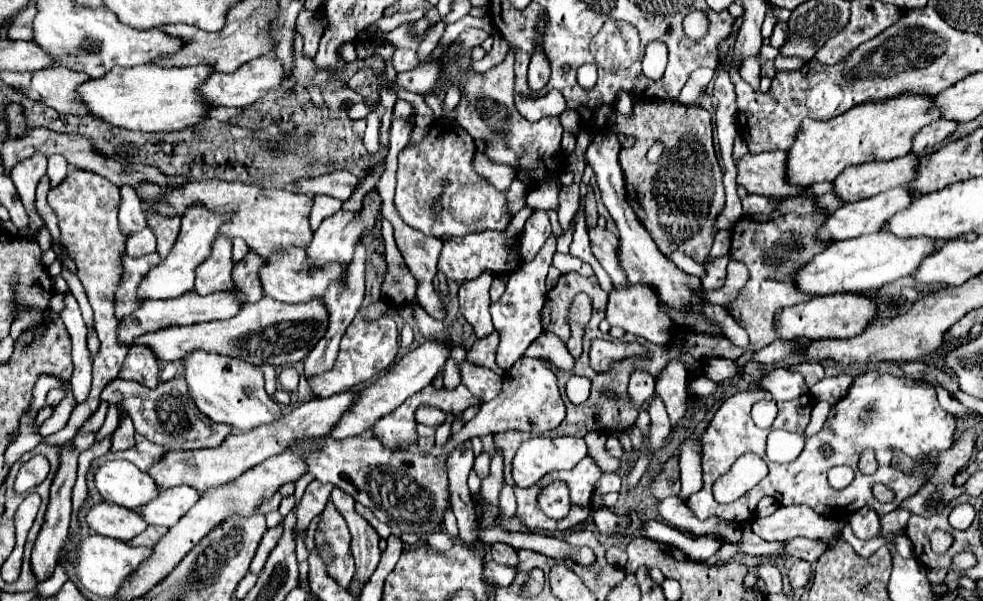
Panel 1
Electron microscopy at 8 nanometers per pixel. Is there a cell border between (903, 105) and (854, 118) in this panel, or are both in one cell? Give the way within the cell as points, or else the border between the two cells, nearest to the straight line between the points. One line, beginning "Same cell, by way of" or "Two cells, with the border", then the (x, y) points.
Same cell, by way of (879, 118)

